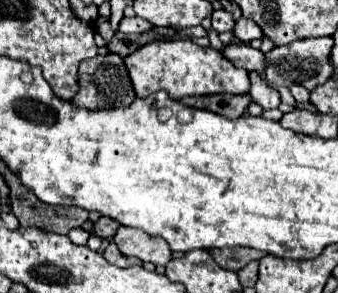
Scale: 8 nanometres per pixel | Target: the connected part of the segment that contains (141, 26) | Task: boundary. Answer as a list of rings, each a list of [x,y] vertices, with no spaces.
[[[125,16],[121,20],[121,24],[119,24],[119,32],[123,32],[123,34],[141,34],[141,32],[147,32],[151,28],[153,26],[147,20],[139,18],[139,16],[133,16],[133,18],[127,18]]]

